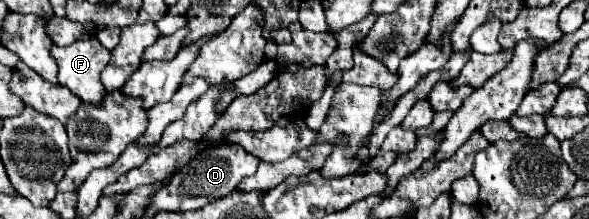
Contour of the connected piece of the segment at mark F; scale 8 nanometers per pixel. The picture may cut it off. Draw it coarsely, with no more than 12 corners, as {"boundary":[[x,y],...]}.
{"boundary":[[83,32],[51,46],[59,84],[83,102],[101,102],[99,76],[111,52]]}

